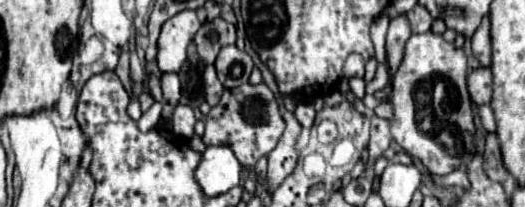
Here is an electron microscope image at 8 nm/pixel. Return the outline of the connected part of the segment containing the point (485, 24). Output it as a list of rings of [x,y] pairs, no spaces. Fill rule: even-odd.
[[[484,16],[476,34],[472,36],[472,54],[480,66],[490,66],[490,18]]]

